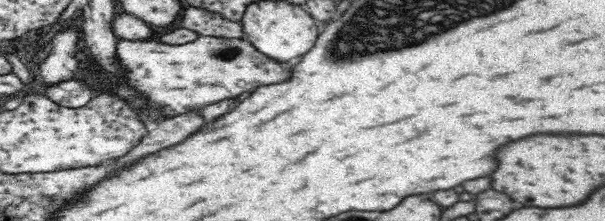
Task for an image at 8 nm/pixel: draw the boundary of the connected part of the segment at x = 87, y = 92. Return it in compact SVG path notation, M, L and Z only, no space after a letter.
M78 78L69 80L59 83L59 86L53 88L49 88L44 83L42 93L51 98L53 102L71 109L82 108L95 97L93 87L89 83L85 83L83 79L81 81Z

